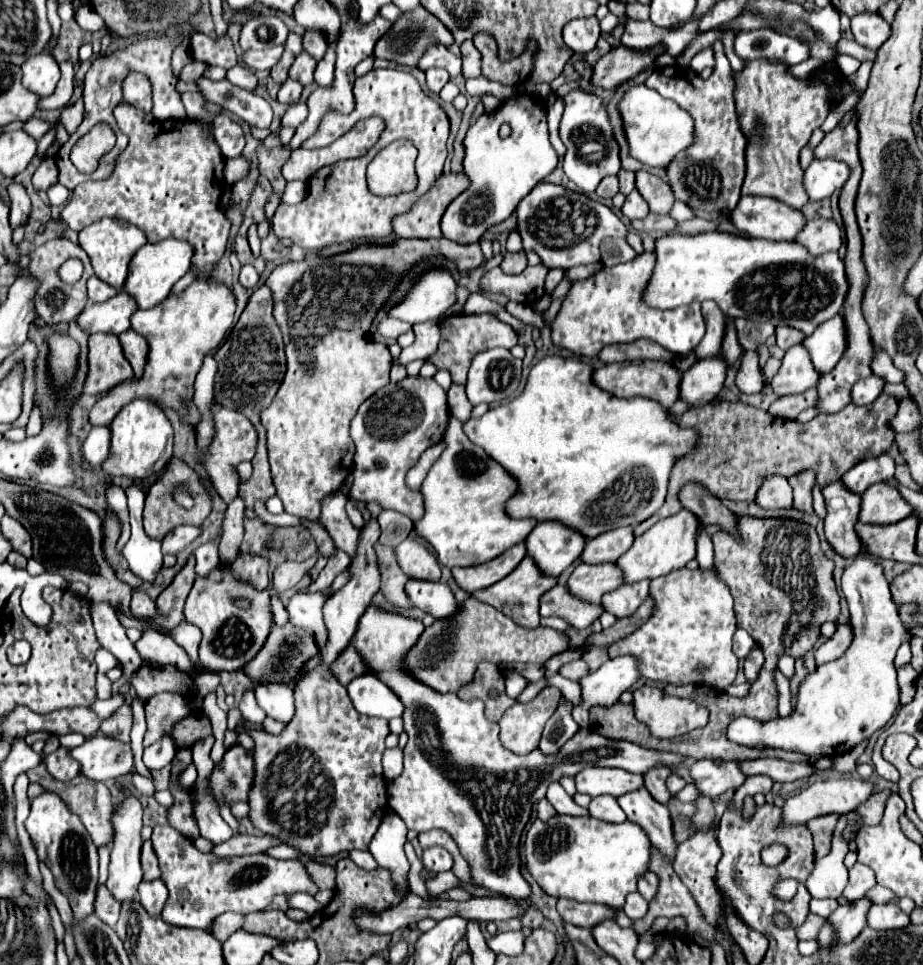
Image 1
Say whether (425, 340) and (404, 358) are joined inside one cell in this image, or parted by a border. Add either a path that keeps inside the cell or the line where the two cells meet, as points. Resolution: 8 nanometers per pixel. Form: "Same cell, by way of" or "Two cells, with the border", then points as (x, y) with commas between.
Same cell, by way of (418, 350)

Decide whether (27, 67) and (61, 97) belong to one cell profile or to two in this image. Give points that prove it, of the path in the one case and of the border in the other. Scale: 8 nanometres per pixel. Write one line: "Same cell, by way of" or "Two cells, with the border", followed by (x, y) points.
Two cells, with the border (39, 99), (50, 97), (54, 93), (54, 90), (56, 89), (57, 83), (59, 82), (61, 76), (59, 63)

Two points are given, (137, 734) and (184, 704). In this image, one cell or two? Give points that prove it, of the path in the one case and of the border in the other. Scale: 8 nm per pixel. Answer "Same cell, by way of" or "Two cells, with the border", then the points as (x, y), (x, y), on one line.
Two cells, with the border (145, 701), (146, 724), (148, 725), (148, 728), (146, 728), (146, 735), (144, 736), (145, 747)

